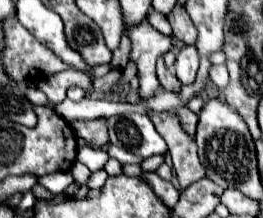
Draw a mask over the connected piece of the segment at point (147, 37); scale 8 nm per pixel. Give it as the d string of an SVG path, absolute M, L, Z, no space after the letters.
M147 20L129 30L129 38L133 44L131 58L137 62L139 68L139 92L141 98L149 98L159 88L159 80L155 76L155 60L171 48L171 38L159 34Z

